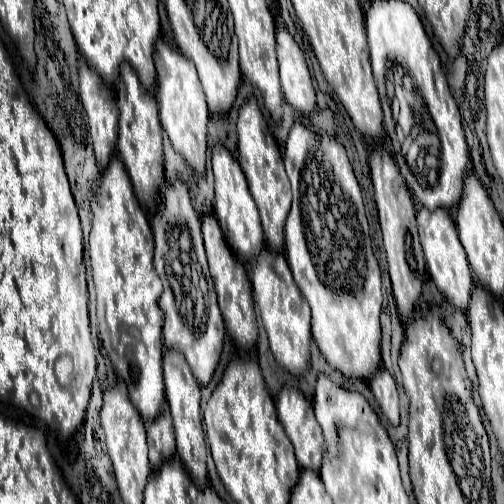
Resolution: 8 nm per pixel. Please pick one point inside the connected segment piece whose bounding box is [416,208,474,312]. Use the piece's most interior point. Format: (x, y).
(446, 261)

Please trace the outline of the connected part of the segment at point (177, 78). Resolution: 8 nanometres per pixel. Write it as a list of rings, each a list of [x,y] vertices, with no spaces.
[[[158,40],[156,44],[156,68],[158,68],[158,88],[156,88],[156,100],[160,106],[160,122],[166,130],[174,150],[182,154],[182,158],[190,164],[190,168],[196,174],[204,174],[204,162],[206,162],[206,126],[208,126],[208,106],[204,100],[204,92],[196,74],[194,64],[184,58],[178,50],[168,46],[164,40]]]

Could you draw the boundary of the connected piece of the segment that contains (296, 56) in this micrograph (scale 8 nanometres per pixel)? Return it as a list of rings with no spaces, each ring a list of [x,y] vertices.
[[[280,28],[276,32],[276,52],[280,66],[280,84],[286,102],[300,114],[312,116],[316,106],[312,78],[300,46],[294,42],[286,28]]]

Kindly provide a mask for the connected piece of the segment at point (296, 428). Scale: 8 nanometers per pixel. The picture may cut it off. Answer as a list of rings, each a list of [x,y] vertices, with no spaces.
[[[282,388],[278,394],[276,408],[278,420],[294,446],[294,454],[300,468],[318,472],[326,446],[312,404],[298,390]]]

